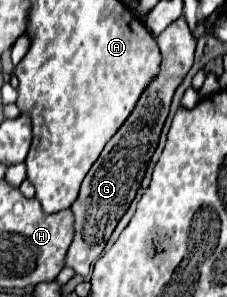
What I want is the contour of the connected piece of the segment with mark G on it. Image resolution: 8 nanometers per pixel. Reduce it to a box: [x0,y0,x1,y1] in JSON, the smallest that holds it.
[66,16,196,276]

